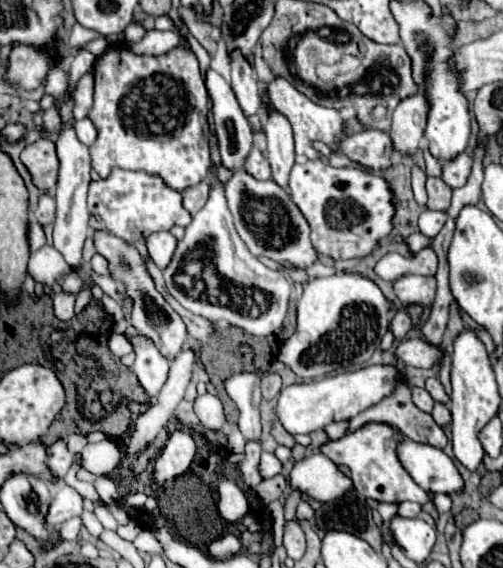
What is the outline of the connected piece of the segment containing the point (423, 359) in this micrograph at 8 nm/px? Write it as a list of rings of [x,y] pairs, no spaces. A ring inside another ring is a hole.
[[[422,338],[402,340],[396,346],[394,356],[396,356],[396,360],[410,364],[410,366],[418,366],[418,368],[432,368],[436,362],[442,360],[440,348],[424,342]]]

